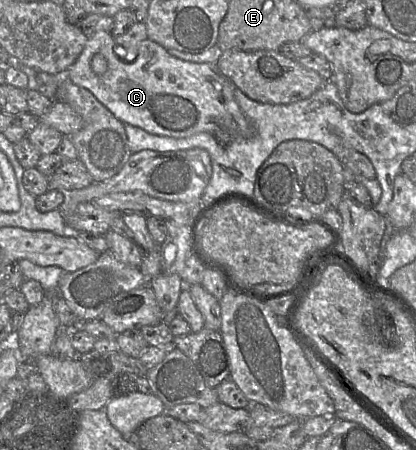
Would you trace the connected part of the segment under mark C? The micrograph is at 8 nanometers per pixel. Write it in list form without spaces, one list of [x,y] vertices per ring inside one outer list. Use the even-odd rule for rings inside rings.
[[[98,31],[93,36],[87,39],[86,44],[82,52],[76,59],[76,61],[65,70],[65,78],[69,78],[72,83],[78,85],[79,87],[83,87],[89,90],[94,95],[94,97],[100,103],[102,103],[123,124],[130,124],[135,127],[139,127],[144,131],[153,135],[167,136],[173,138],[184,138],[184,137],[192,136],[197,133],[208,132],[212,134],[215,138],[225,142],[226,145],[228,145],[235,137],[248,138],[254,135],[255,130],[252,124],[250,123],[248,118],[244,115],[244,113],[242,112],[242,110],[240,109],[239,105],[237,104],[234,98],[233,89],[231,88],[230,81],[224,78],[218,72],[218,70],[214,65],[206,64],[206,63],[193,63],[173,57],[168,53],[167,49],[165,49],[158,43],[148,38],[146,40],[143,40],[138,45],[137,56],[132,62],[123,61],[120,58],[124,60],[124,56],[122,55],[122,53],[115,54],[114,36],[111,34],[111,32]],[[95,54],[103,55],[107,61],[107,65],[108,65],[107,71],[102,75],[95,74],[91,69],[91,65],[90,65],[91,58]]]

